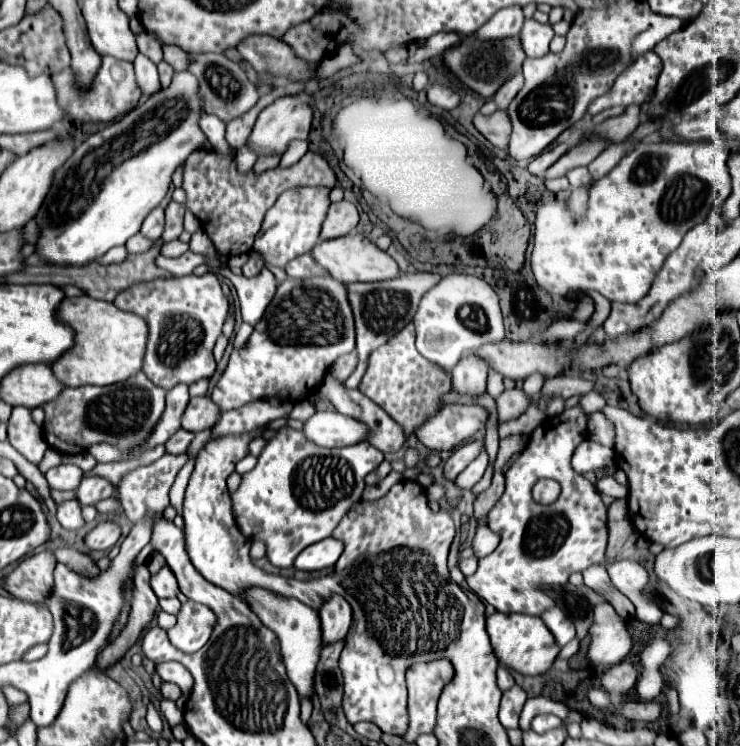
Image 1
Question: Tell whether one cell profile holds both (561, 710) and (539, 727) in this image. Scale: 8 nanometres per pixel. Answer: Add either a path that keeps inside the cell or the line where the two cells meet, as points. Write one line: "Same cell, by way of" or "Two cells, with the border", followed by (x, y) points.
Two cells, with the border (532, 731), (531, 722), (535, 716), (556, 714), (562, 721)

